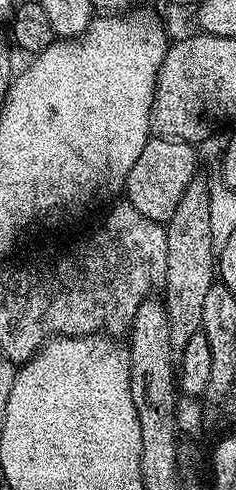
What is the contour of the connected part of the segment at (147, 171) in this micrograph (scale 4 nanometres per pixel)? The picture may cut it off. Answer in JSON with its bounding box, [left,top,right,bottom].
[124,138,197,222]

